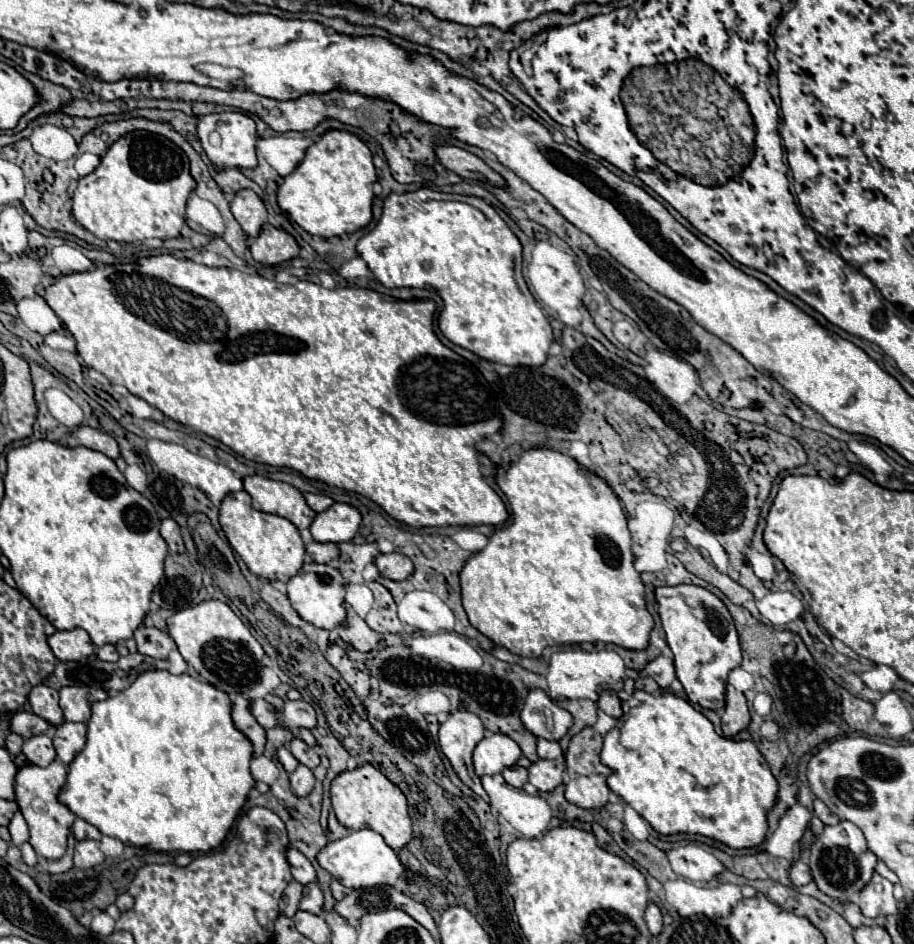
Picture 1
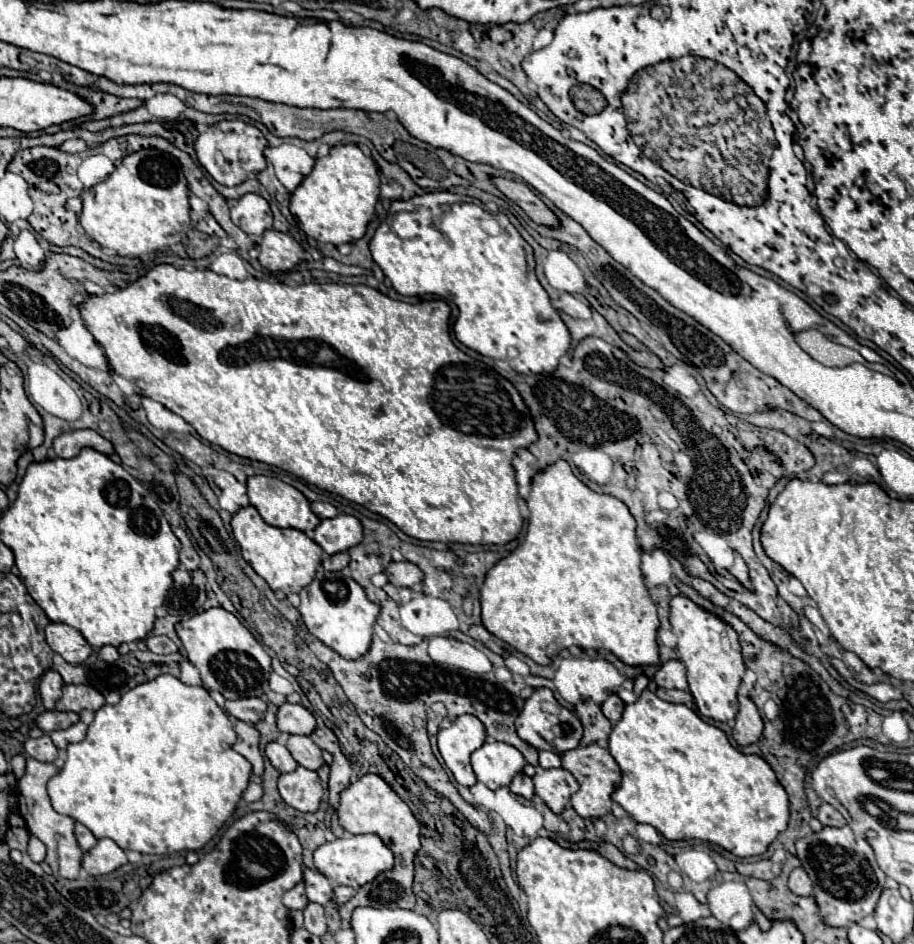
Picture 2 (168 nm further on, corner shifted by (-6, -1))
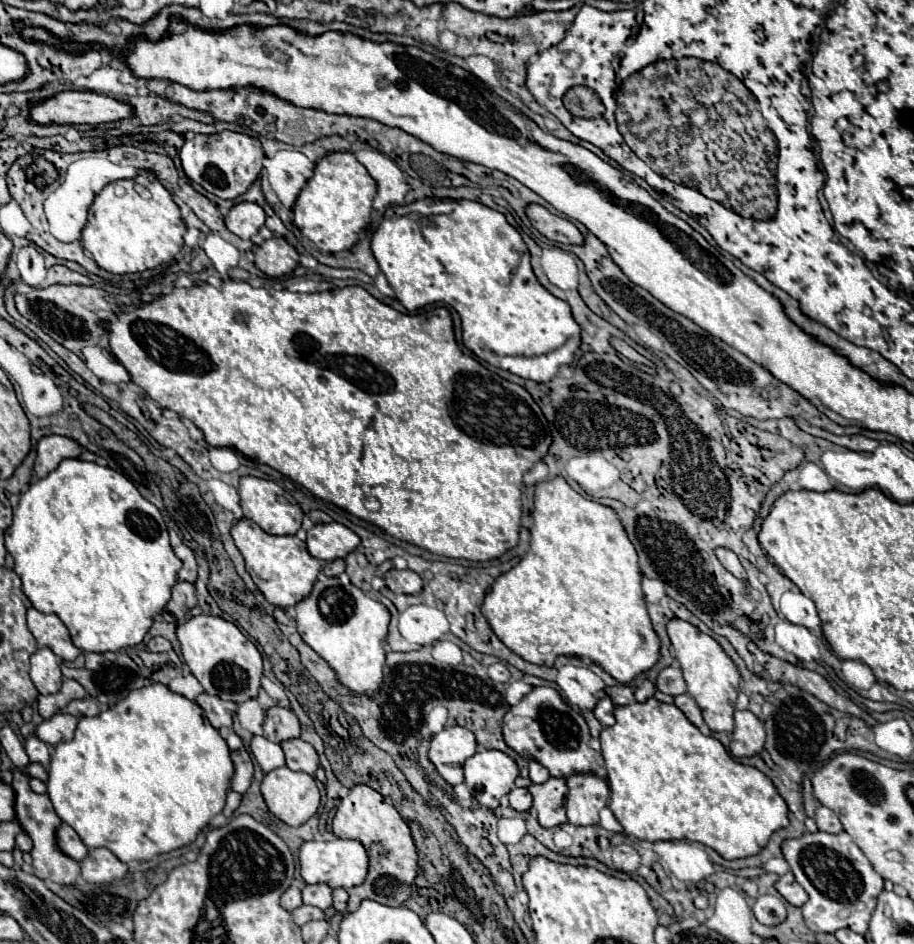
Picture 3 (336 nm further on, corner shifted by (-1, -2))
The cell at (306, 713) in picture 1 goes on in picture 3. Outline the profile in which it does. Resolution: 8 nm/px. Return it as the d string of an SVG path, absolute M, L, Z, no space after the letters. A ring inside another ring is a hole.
M271 707L267 711L265 723L263 723L263 737L267 737L273 743L281 743L285 739L299 737L299 733L301 733L301 725L291 709Z

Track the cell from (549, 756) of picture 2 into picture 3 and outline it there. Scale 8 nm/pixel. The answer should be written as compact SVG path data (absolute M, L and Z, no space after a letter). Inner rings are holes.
M529 761L529 779L533 783L545 783L549 777L551 775L549 775L549 771L543 765L539 765L537 761Z

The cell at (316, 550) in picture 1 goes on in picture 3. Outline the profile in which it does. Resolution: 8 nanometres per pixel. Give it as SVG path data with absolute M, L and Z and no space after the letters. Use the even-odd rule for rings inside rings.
M335 559L335 561L331 561L331 563L325 563L325 567L323 567L323 573L327 575L327 577L337 577L337 575L341 575L345 571L345 561L343 559Z

